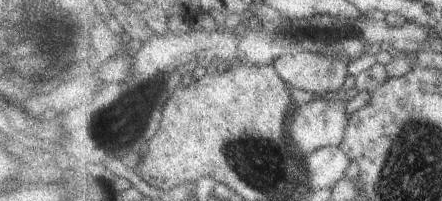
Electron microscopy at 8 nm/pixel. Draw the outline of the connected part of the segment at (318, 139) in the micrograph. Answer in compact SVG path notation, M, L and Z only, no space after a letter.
M318 96L307 104L299 105L290 116L289 132L290 140L298 144L298 148L304 155L316 152L324 147L341 146L353 122L353 114L348 114L346 104L350 100L333 100Z

